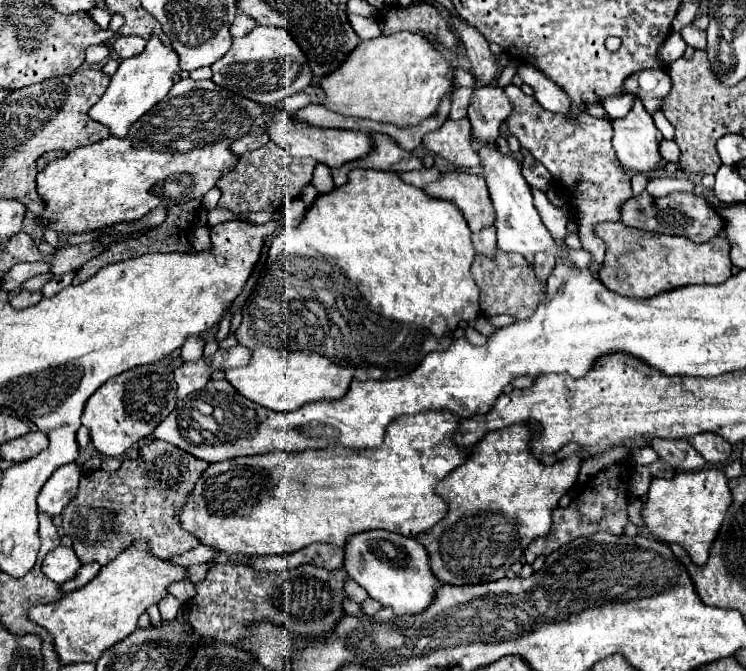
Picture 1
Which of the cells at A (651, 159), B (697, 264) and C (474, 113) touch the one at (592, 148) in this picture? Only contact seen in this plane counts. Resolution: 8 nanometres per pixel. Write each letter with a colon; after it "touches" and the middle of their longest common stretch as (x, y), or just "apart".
A: touches (614, 150)
B: touches (603, 239)
C: touches (511, 104)

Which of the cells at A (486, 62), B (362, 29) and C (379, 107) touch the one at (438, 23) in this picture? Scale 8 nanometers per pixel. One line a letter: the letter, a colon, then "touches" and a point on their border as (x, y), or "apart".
A: touches (452, 30)
B: touches (379, 25)
C: touches (415, 32)

